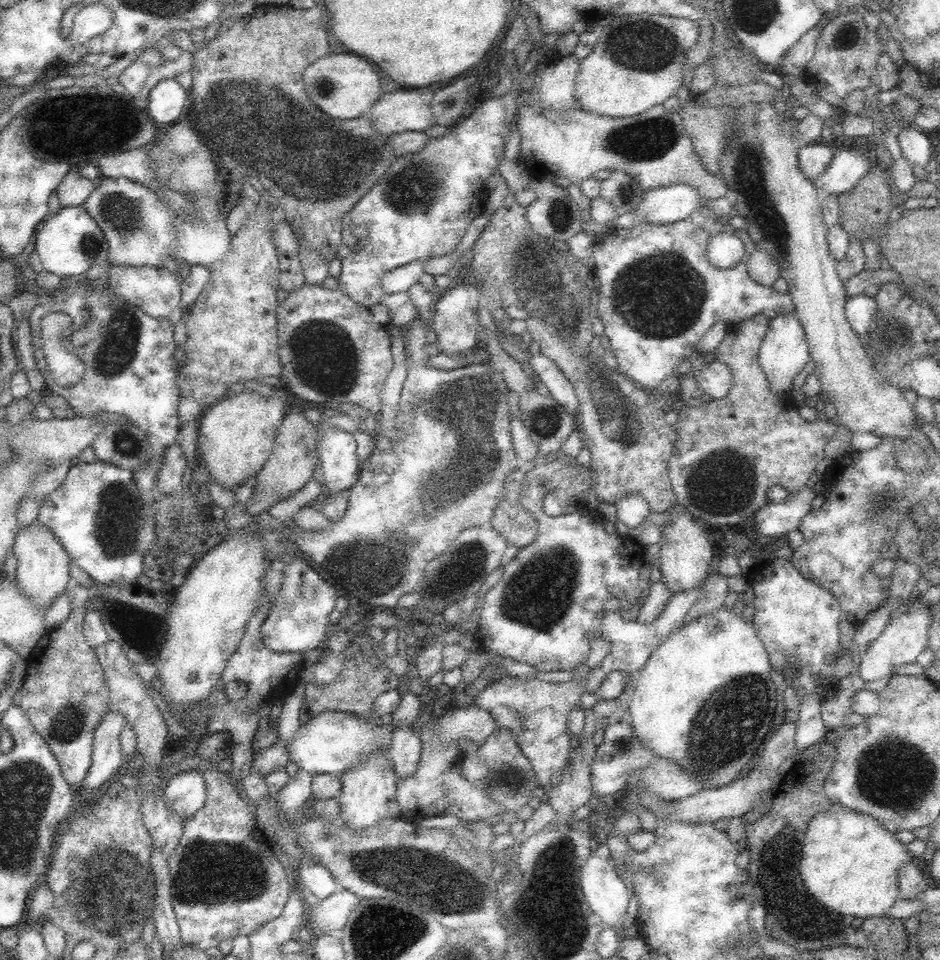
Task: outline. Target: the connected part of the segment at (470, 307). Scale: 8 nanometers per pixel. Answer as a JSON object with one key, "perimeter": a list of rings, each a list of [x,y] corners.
{"perimeter":[[[459,280],[450,290],[446,290],[444,296],[436,300],[436,311],[432,313],[432,330],[437,334],[434,345],[440,353],[461,357],[465,350],[475,349],[480,345],[476,336],[476,329],[480,323],[478,316],[474,314],[479,306],[479,290],[480,288]]]}

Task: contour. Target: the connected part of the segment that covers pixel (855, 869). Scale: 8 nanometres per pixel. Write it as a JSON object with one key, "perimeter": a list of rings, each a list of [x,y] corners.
{"perimeter":[[[833,806],[828,812],[812,818],[808,824],[804,834],[800,876],[808,894],[812,894],[812,900],[816,900],[828,910],[844,914],[850,919],[882,917],[889,913],[891,906],[899,899],[898,869],[910,858],[906,845],[883,828],[875,818]]]}

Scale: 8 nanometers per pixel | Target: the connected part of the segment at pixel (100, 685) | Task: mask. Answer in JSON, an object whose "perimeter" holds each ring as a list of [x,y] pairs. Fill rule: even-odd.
{"perimeter":[[[88,607],[71,610],[69,619],[64,624],[50,628],[38,642],[28,659],[28,675],[22,688],[15,692],[13,705],[18,706],[30,719],[38,734],[47,742],[52,754],[62,770],[64,780],[78,788],[86,778],[92,762],[93,734],[96,726],[108,711],[110,692],[99,664],[96,652],[86,641],[83,634],[84,615]]]}

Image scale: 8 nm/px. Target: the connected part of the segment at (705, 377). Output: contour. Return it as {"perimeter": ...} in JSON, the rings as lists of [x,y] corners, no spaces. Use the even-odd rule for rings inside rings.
{"perimeter":[[[715,359],[713,362],[706,362],[700,370],[691,375],[705,396],[710,396],[713,400],[722,400],[728,396],[732,373],[727,364]]]}

